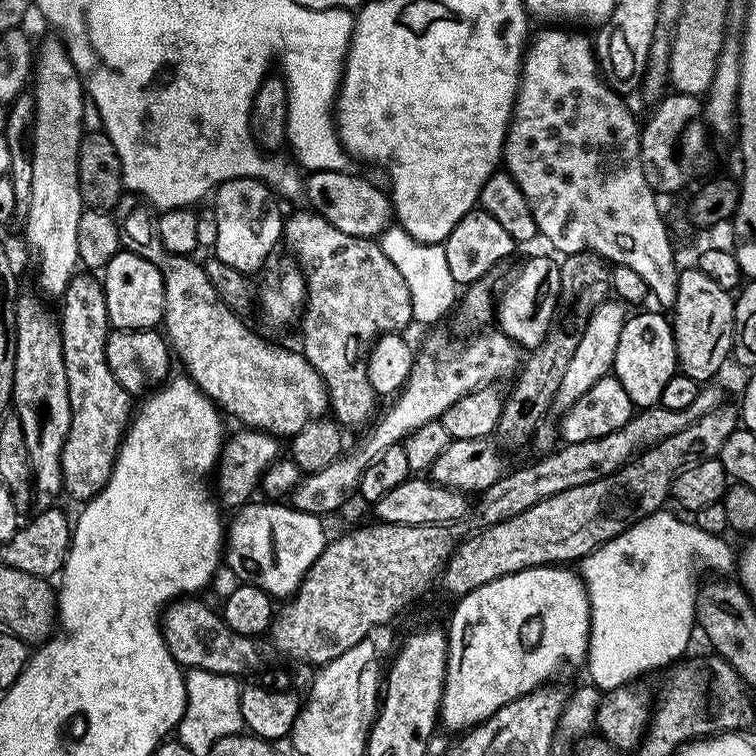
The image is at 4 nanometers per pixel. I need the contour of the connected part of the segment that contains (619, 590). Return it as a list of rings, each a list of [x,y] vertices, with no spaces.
[[[661,510],[642,518],[579,561],[580,579],[588,591],[592,611],[586,665],[592,675],[591,683],[601,693],[621,688],[623,684],[631,684],[643,672],[652,672],[655,668],[667,669],[673,662],[679,661],[688,648],[688,620],[690,624],[698,591],[696,575],[703,568],[712,572],[708,574],[728,574],[731,568],[733,571],[734,552],[732,556],[732,548],[724,536],[706,534],[706,530],[698,530],[696,523],[688,521],[687,524],[668,511]]]

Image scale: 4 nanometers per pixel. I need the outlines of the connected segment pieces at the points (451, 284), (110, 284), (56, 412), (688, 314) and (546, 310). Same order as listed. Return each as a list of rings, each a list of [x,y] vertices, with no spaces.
[[[391,225],[387,231],[378,238],[378,243],[383,253],[390,258],[390,262],[402,273],[402,278],[406,279],[406,284],[410,289],[411,296],[411,314],[415,323],[432,324],[434,326],[438,320],[442,319],[450,310],[455,307],[458,300],[458,285],[453,274],[450,272],[450,266],[447,265],[445,248],[441,244],[420,243],[413,236],[409,235],[404,228],[399,225]]]
[[[122,250],[102,270],[108,323],[113,329],[138,332],[152,330],[164,318],[164,279],[149,257]]]
[[[20,294],[16,298],[16,353],[11,407],[22,422],[22,434],[26,434],[34,504],[43,510],[53,507],[55,500],[52,499],[61,495],[64,487],[62,446],[66,446],[66,438],[70,434],[72,407],[64,365],[62,328],[57,317],[55,320],[51,310],[43,304],[45,301],[36,296]]]
[[[699,267],[684,268],[678,278],[678,294],[670,316],[676,339],[676,362],[679,371],[697,382],[712,382],[734,352],[736,302],[733,293],[722,290],[702,274]]]
[[[532,256],[516,272],[516,277],[504,288],[504,293],[499,293],[498,303],[494,308],[494,320],[499,331],[506,333],[521,349],[531,350],[543,342],[556,315],[556,305],[560,298],[560,266],[548,256]]]

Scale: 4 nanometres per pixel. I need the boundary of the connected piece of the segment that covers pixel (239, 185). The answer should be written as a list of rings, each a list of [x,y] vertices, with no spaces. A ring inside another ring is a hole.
[[[255,176],[225,180],[215,189],[215,196],[214,215],[218,224],[215,259],[226,262],[226,266],[234,266],[239,272],[253,274],[271,258],[284,235],[285,217],[280,216],[277,197],[264,181]]]

